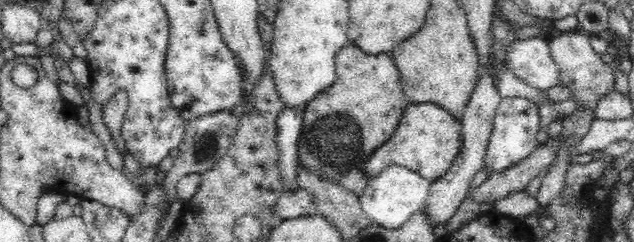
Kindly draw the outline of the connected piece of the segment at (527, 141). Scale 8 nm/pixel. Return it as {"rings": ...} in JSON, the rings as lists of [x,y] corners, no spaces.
{"rings":[[[522,96],[504,97],[498,106],[496,116],[494,116],[484,168],[487,168],[491,173],[496,173],[518,164],[539,145],[542,135],[540,111],[538,111],[537,103]]]}

